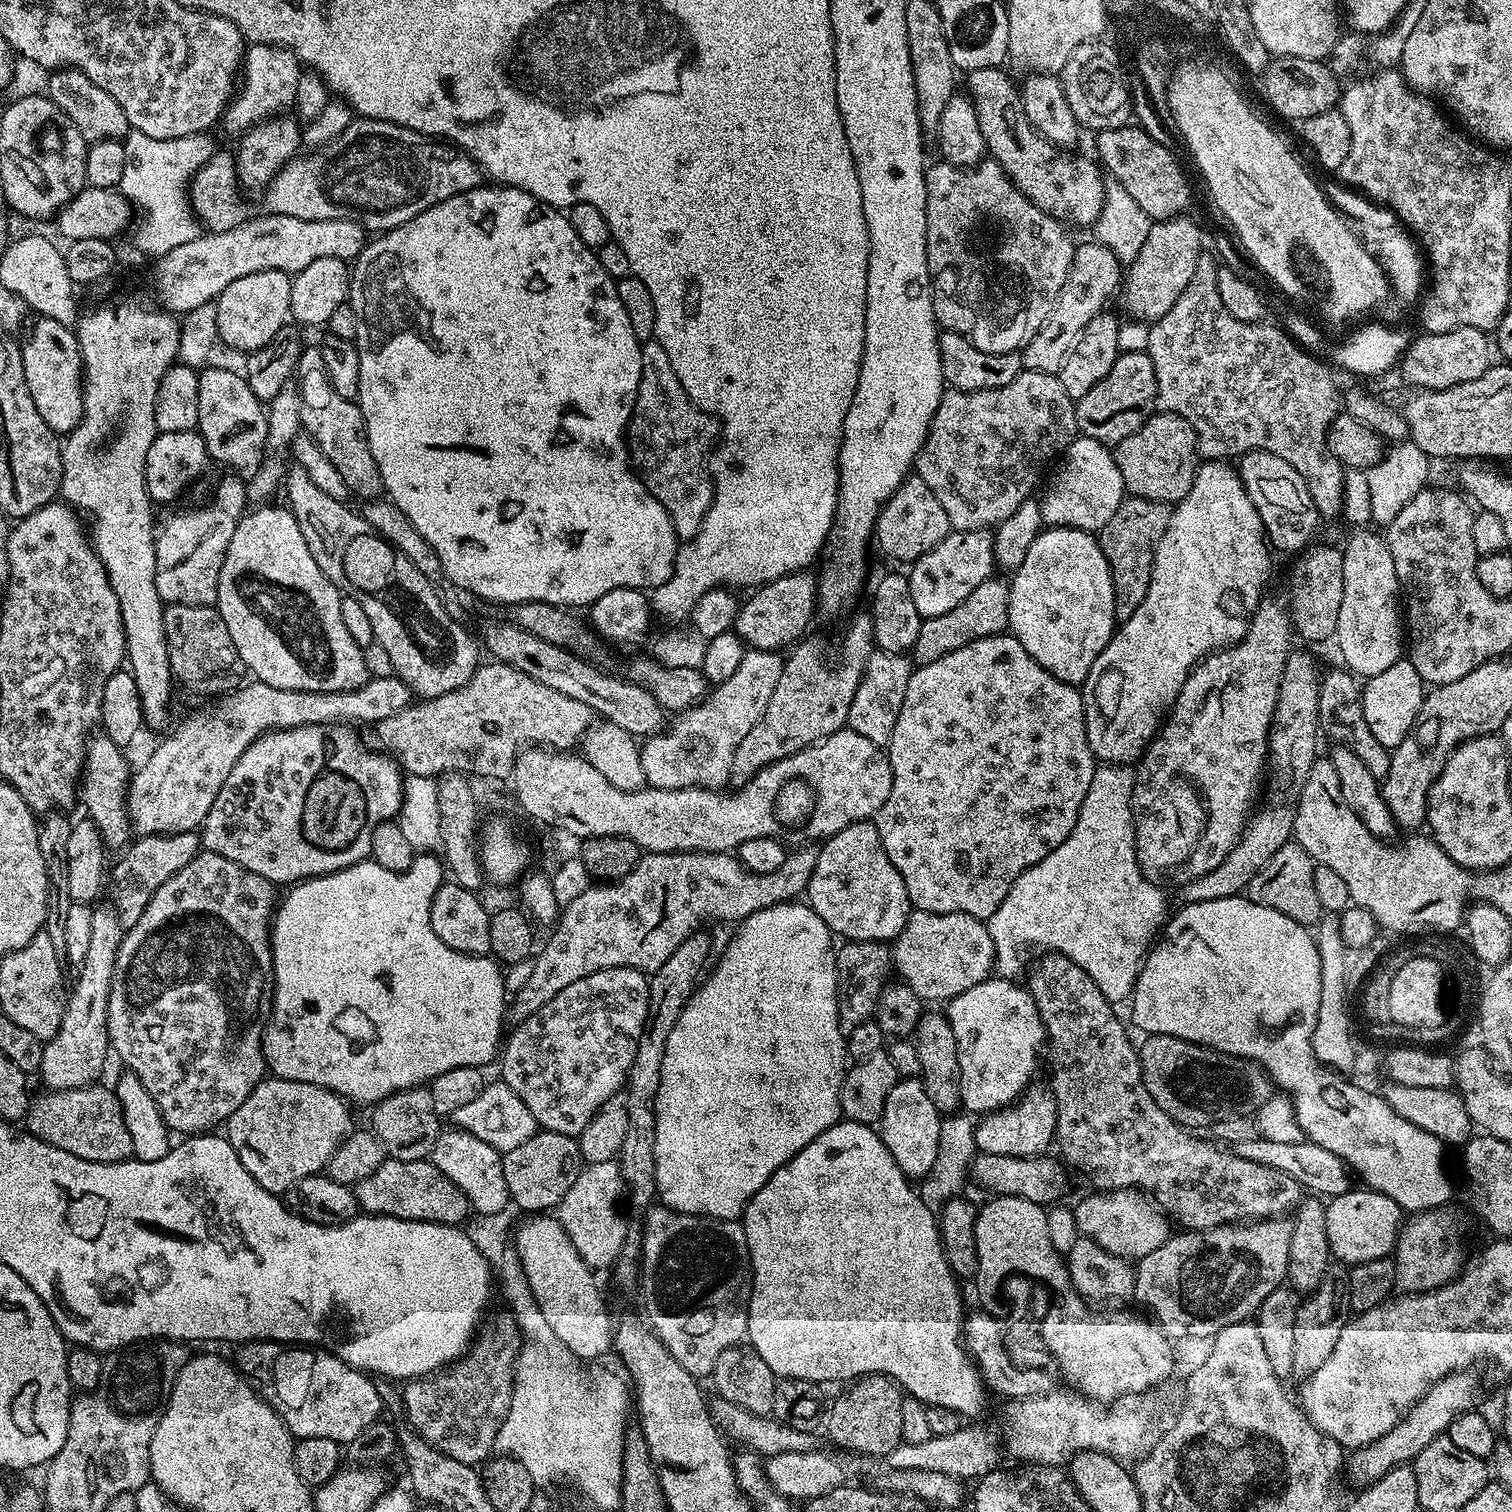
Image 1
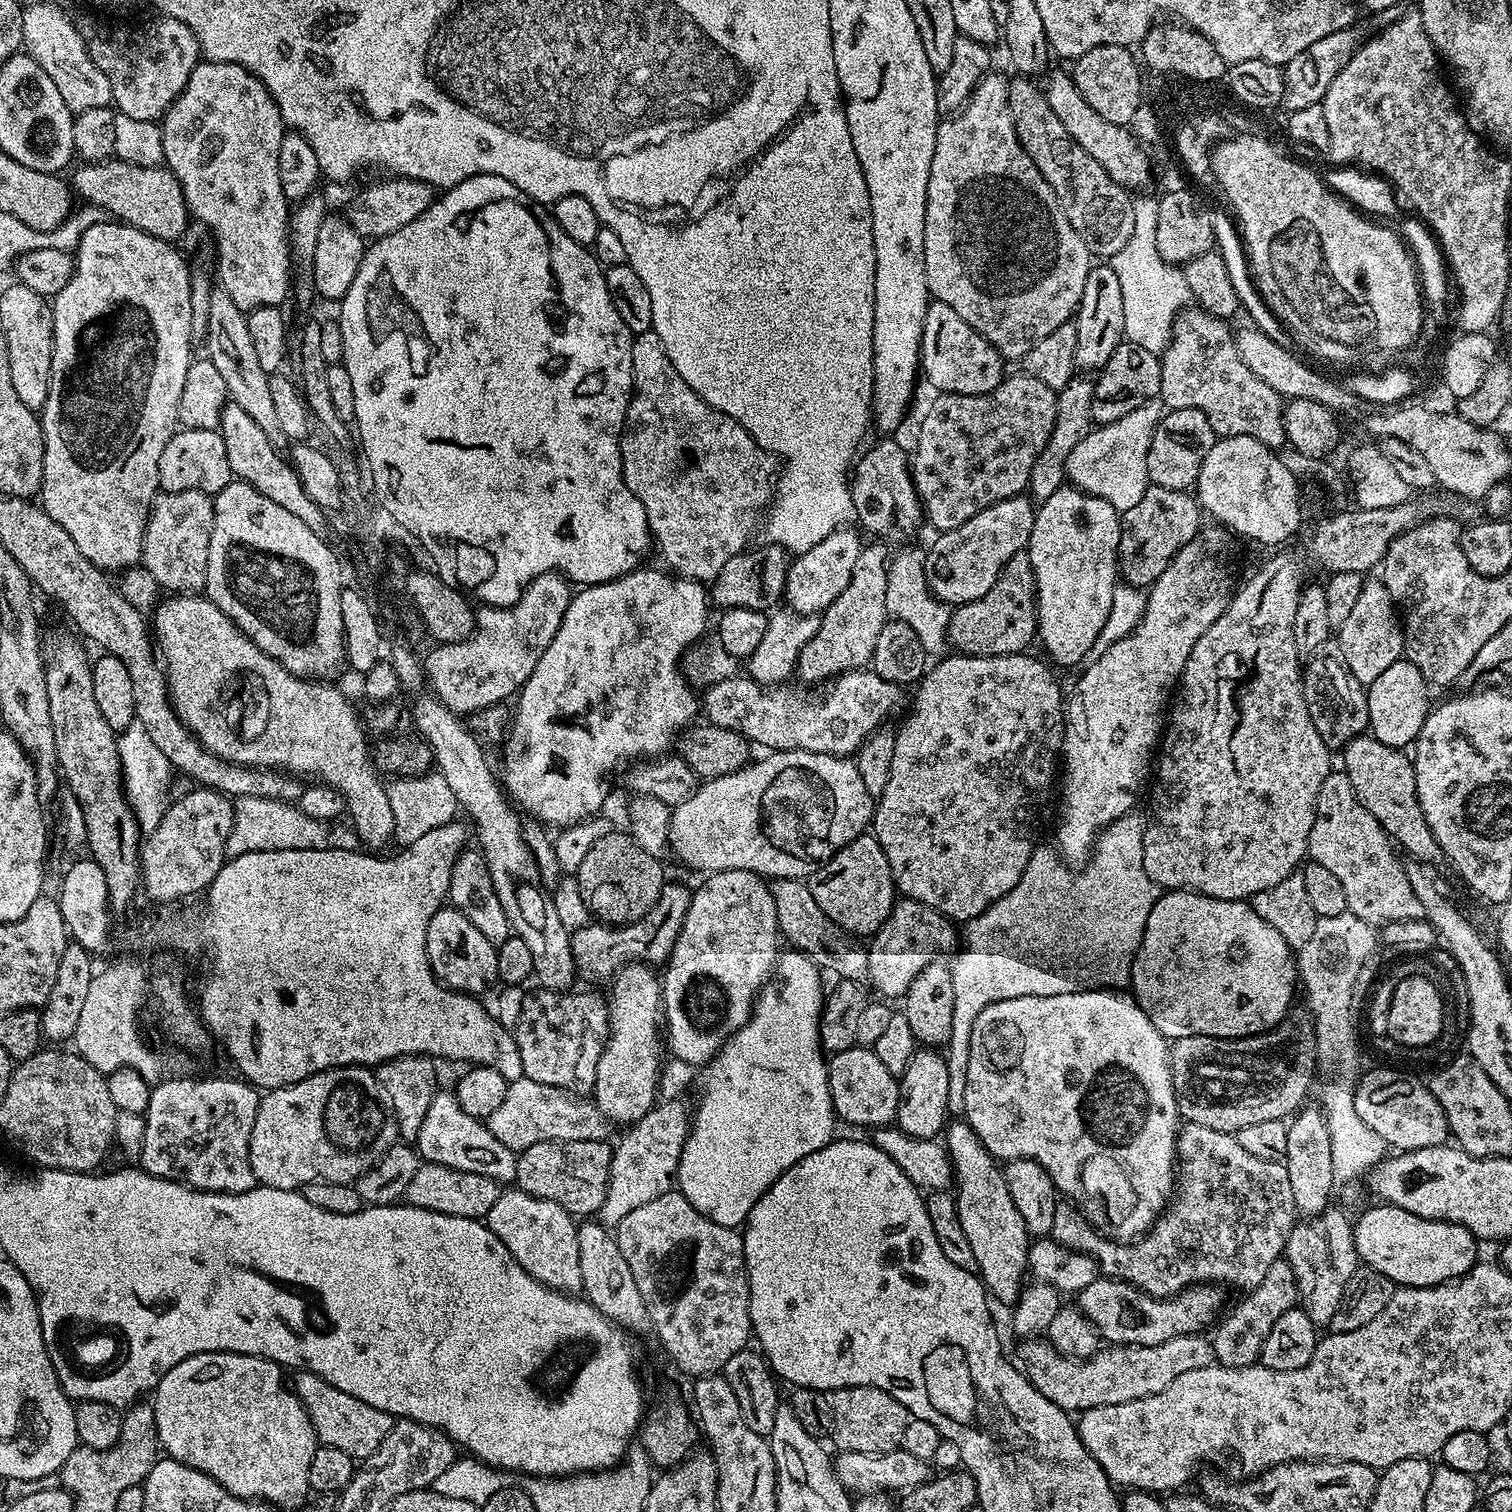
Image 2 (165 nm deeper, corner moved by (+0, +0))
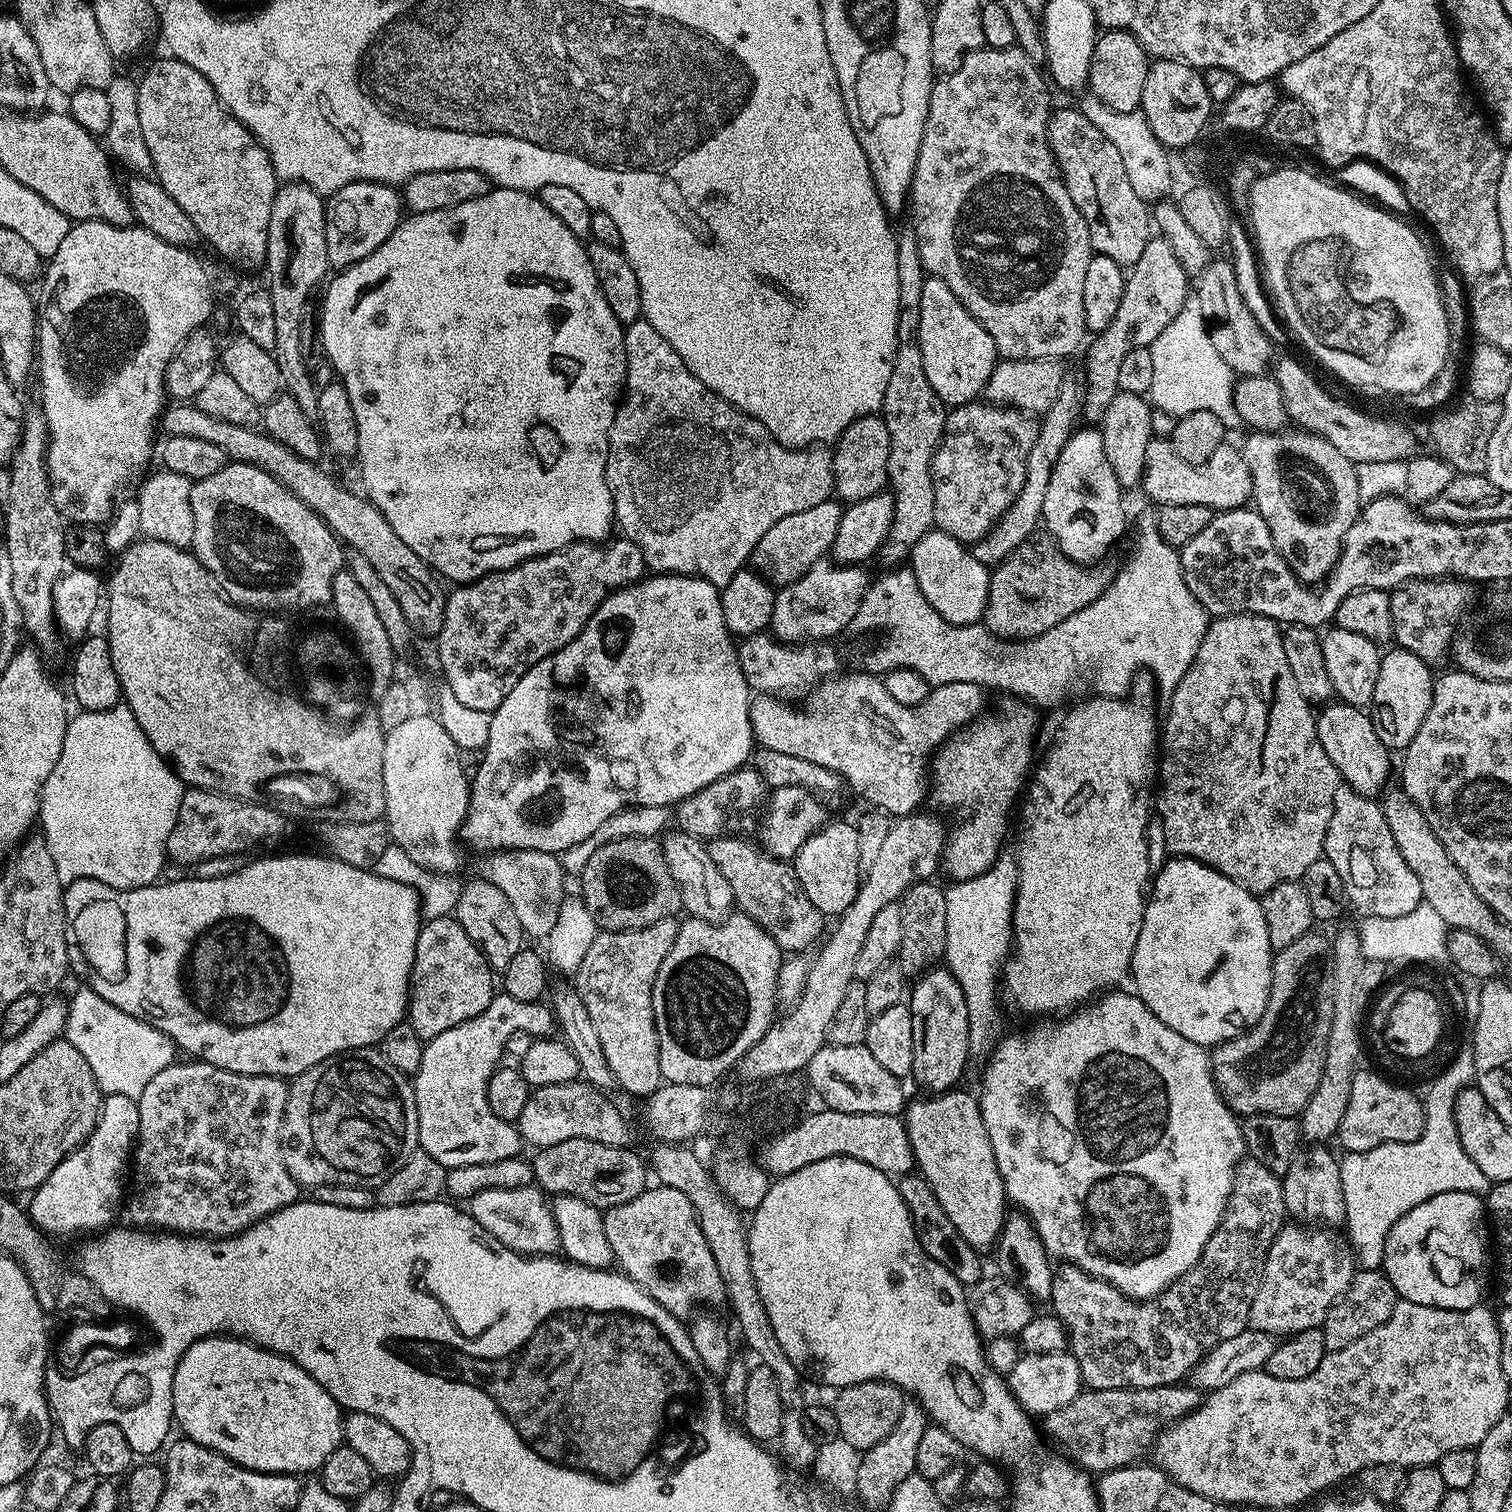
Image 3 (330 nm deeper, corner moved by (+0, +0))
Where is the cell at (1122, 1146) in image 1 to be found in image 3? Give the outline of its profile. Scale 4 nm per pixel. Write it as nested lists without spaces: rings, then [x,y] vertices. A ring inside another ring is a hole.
[[[1245,1158],[1236,1166],[1232,1193],[1219,1226],[1204,1247],[1199,1262],[1159,1296],[1137,1302],[1112,1284],[1099,1280],[1077,1264],[1061,1263],[1052,1273],[1051,1311],[1064,1324],[1066,1344],[1078,1362],[1080,1379],[1088,1388],[1153,1388],[1179,1384],[1191,1377],[1196,1363],[1205,1353],[1227,1338],[1247,1331],[1250,1308],[1261,1285],[1266,1254],[1286,1223],[1281,1177],[1262,1164]]]

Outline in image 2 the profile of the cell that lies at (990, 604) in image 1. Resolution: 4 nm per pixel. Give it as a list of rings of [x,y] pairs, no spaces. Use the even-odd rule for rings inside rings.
[[[1027,551],[1014,554],[1010,562],[1000,572],[1000,577],[986,590],[986,594],[977,600],[953,607],[948,617],[947,643],[952,644],[957,653],[966,656],[1009,656],[1027,649],[1027,644],[1037,639],[1036,630],[1036,579],[1034,570],[1030,566]]]

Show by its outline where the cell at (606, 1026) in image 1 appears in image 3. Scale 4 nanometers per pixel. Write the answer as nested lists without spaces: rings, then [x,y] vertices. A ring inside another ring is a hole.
[[[493,995],[490,1006],[482,1010],[470,1026],[461,1026],[442,1030],[433,1040],[427,1041],[422,1054],[422,1062],[414,1073],[414,1087],[416,1089],[416,1105],[418,1106],[418,1138],[419,1147],[430,1158],[434,1158],[444,1168],[458,1166],[474,1166],[482,1162],[502,1162],[502,1158],[514,1158],[521,1155],[522,1141],[520,1129],[511,1120],[498,1118],[494,1110],[490,1110],[490,1102],[486,1098],[486,1090],[490,1078],[495,1074],[500,1059],[505,1059],[505,1044],[510,1034],[523,1031],[533,1038],[544,1038],[554,1028],[552,1009],[547,1003],[518,1002],[509,1000],[507,995]]]

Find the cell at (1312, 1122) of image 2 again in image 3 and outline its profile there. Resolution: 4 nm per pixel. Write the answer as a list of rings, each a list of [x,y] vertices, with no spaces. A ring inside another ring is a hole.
[[[1355,927],[1338,929],[1332,950],[1332,969],[1336,979],[1334,1022],[1330,1026],[1326,1062],[1322,1066],[1318,1090],[1310,1094],[1310,1102],[1306,1102],[1303,1112],[1298,1117],[1301,1137],[1308,1142],[1328,1142],[1331,1136],[1333,1139],[1339,1133],[1342,1114],[1346,1114],[1346,1102],[1350,1102],[1350,1086],[1354,1086],[1354,1074],[1359,1065],[1356,1063],[1360,1060],[1360,1022],[1362,1026],[1362,1016],[1360,1020],[1354,994],[1357,993],[1359,975],[1364,964],[1364,955],[1360,952],[1359,931]]]

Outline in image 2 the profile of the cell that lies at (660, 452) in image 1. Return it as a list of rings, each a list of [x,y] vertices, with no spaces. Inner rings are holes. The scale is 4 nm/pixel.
[[[656,332],[635,333],[630,358],[632,401],[628,403],[624,431],[620,434],[624,481],[634,498],[642,502],[655,551],[660,551],[661,558],[669,564],[667,567],[686,580],[714,581],[730,558],[745,551],[752,531],[755,528],[757,531],[762,513],[774,495],[777,457],[760,448],[737,420],[714,410],[682,382],[682,374],[678,374],[670,358],[666,358],[662,338],[658,338]]]

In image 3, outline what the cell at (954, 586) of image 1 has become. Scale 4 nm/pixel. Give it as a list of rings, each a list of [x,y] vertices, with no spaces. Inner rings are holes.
[[[1072,374],[1065,375],[1062,390],[1058,390],[1058,398],[1054,398],[1054,406],[1050,406],[1050,410],[1042,413],[1042,419],[1039,421],[1040,433],[1038,438],[1034,438],[1034,450],[1030,450],[1026,482],[1022,486],[1020,496],[1013,502],[1011,508],[1008,509],[1008,513],[1000,519],[999,524],[992,529],[991,533],[985,536],[984,539],[977,540],[974,545],[976,557],[983,564],[989,566],[999,564],[1030,533],[1037,531],[1042,520],[1044,503],[1046,502],[1046,486],[1050,486],[1050,474],[1054,474],[1054,462],[1058,462],[1058,454],[1062,450],[1062,446],[1066,446],[1066,442],[1071,438],[1072,433],[1076,431],[1082,416],[1083,406],[1083,383],[1079,379],[1076,381]]]

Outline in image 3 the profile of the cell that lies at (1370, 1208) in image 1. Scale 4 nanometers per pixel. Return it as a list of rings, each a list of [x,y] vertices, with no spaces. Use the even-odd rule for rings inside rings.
[[[1443,1192],[1410,1210],[1394,1226],[1390,1226],[1390,1234],[1386,1238],[1386,1254],[1382,1271],[1388,1277],[1389,1282],[1394,1286],[1397,1297],[1401,1300],[1409,1300],[1418,1306],[1434,1306],[1435,1308],[1445,1308],[1446,1310],[1466,1310],[1475,1304],[1481,1303],[1480,1295],[1484,1292],[1484,1287],[1488,1284],[1488,1248],[1490,1252],[1490,1220],[1486,1215],[1486,1204],[1481,1197],[1475,1196],[1472,1192]]]

